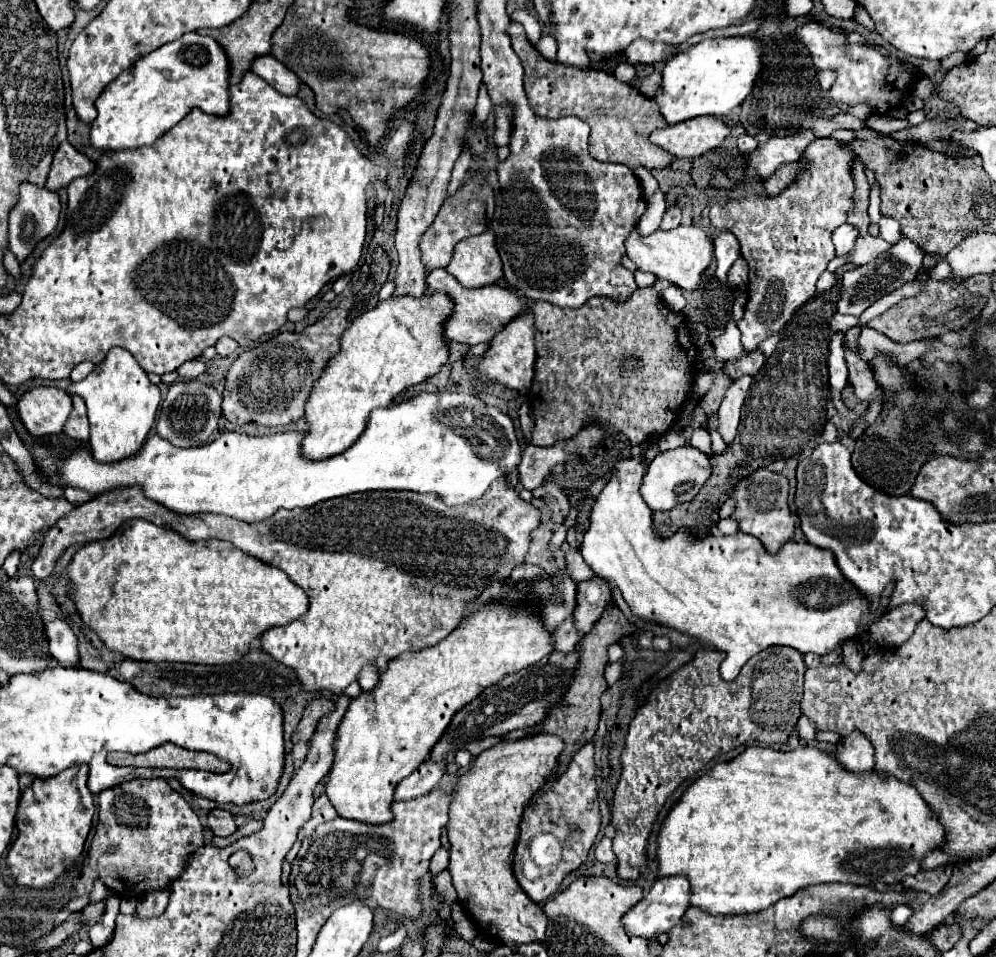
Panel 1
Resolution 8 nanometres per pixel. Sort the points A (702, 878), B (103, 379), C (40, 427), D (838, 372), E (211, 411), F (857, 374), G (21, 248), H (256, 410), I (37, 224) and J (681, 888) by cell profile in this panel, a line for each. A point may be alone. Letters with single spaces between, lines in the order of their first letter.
A
B
C
D
E
F
G I
H
J

